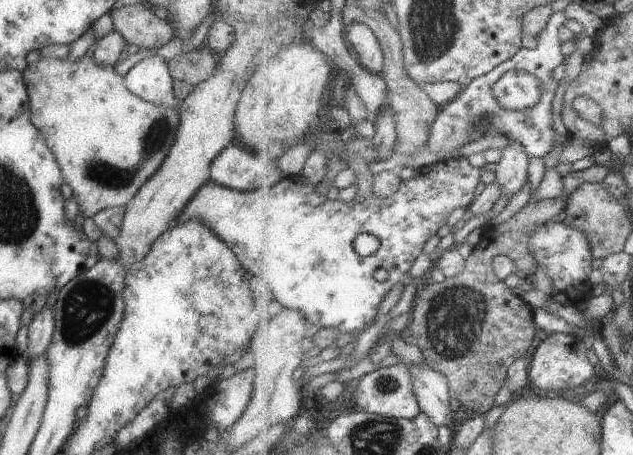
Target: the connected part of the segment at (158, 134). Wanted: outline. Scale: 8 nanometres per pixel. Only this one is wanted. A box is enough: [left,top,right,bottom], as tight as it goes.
[21,54,180,218]

